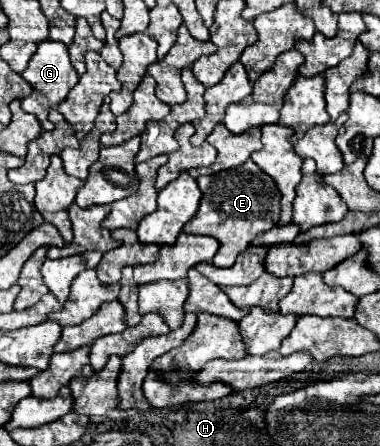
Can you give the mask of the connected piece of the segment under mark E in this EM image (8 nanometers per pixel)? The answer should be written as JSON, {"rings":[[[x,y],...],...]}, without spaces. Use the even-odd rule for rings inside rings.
{"rings":[[[247,159],[239,167],[225,169],[209,177],[199,177],[197,183],[203,199],[197,215],[183,227],[183,231],[219,239],[221,247],[211,263],[217,267],[231,267],[235,263],[235,257],[251,245],[257,233],[269,231],[277,225],[281,213],[281,193],[275,181],[267,173],[263,173],[263,169],[259,169],[251,159]]]}

